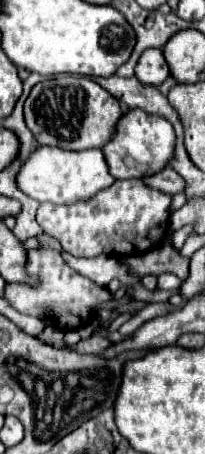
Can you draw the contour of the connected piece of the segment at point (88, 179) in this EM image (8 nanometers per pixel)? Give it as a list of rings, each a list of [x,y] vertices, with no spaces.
[[[40,146],[28,156],[28,160],[20,166],[20,172],[16,176],[16,186],[26,196],[38,202],[52,202],[52,204],[72,204],[76,200],[92,198],[110,184],[114,184],[114,178],[108,172],[102,150],[70,152],[54,146]]]

